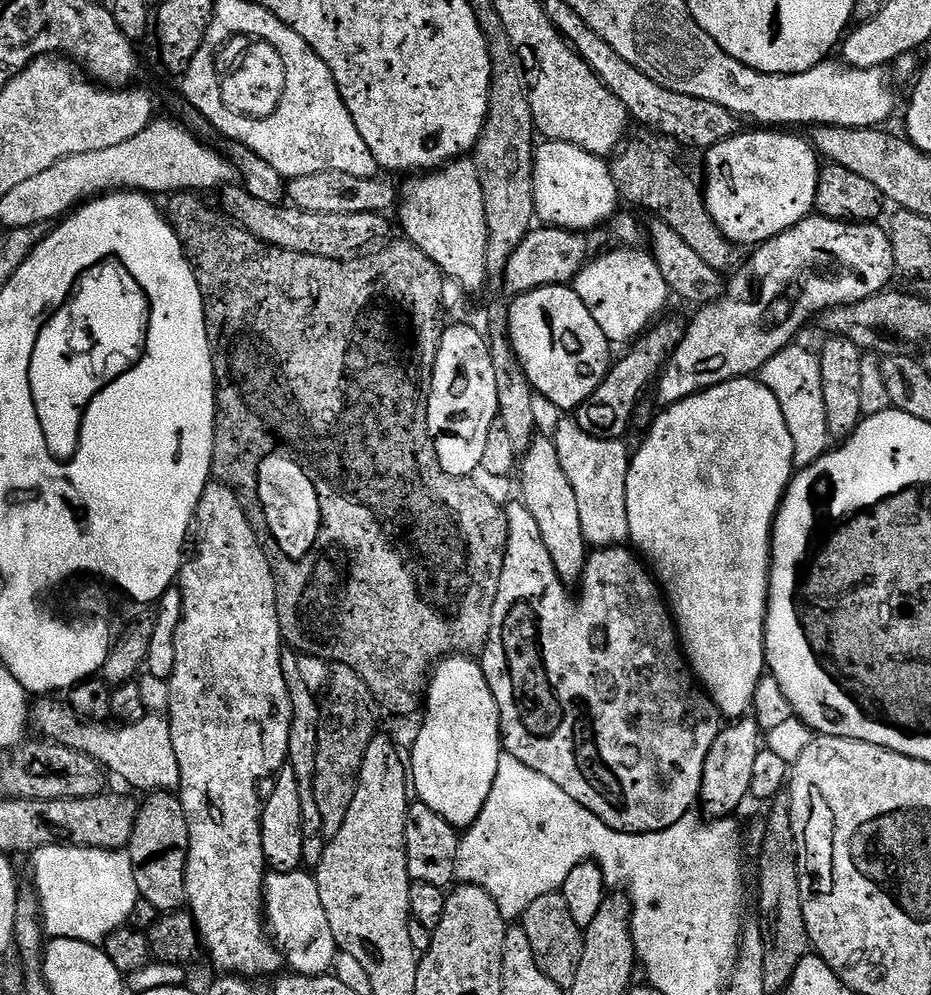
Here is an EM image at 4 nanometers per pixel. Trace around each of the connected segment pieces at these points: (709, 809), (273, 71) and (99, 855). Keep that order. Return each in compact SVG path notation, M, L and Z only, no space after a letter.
M741 718L725 723L720 729L710 754L706 754L706 770L702 770L702 790L698 801L703 815L713 820L731 817L732 812L750 796L750 778L754 761L762 747L762 729L755 718Z
M262 38L246 40L238 50L228 67L221 67L216 72L216 83L218 90L222 90L226 114L232 118L263 122L270 118L272 112L276 112L276 106L282 102L284 68L278 58L278 47L272 40Z
M51 844L31 853L32 876L36 879L34 891L40 899L40 918L44 935L61 940L81 940L99 945L115 928L125 927L131 918L131 910L139 898L134 879L133 863L127 851L107 851L105 848L74 847L67 844Z

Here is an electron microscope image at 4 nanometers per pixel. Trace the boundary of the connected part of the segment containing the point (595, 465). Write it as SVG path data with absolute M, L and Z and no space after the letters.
M575 418L561 419L555 437L562 470L574 486L578 498L578 518L582 518L584 543L593 549L615 548L629 543L630 522L626 514L626 478L630 463L630 448L624 440L594 438L578 426Z

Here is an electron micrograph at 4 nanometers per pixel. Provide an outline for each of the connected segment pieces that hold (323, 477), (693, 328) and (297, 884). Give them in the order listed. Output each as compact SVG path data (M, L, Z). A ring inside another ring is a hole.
M191 190L169 195L167 197L168 208L166 207L166 215L173 230L176 231L177 238L180 239L180 244L184 248L186 258L196 275L196 281L200 287L202 302L204 303L204 317L206 318L208 341L212 347L212 365L214 366L214 374L216 375L216 429L214 430L212 470L220 470L219 474L224 474L226 472L226 466L250 466L248 468L248 474L250 474L250 470L252 470L252 474L256 474L254 516L258 512L258 522L250 522L250 526L255 530L258 542L264 547L266 558L272 564L272 570L276 574L276 605L278 606L278 622L280 623L280 635L283 643L287 647L295 648L297 653L314 655L327 662L331 662L333 665L341 664L350 670L354 670L354 674L358 674L358 678L362 678L362 682L366 682L366 686L372 691L372 696L376 700L377 705L383 711L385 708L390 715L412 716L416 711L417 715L426 700L425 692L430 679L430 673L441 660L450 656L471 657L473 654L483 653L484 645L487 644L488 635L490 634L492 611L494 610L494 602L498 598L498 586L502 578L504 555L506 554L506 546L508 545L508 520L504 516L504 508L501 505L495 504L484 491L478 490L478 486L471 478L446 474L446 470L442 470L442 466L438 462L438 454L434 450L432 435L428 429L428 391L432 389L434 362L438 358L438 346L440 345L440 339L446 327L446 321L444 321L446 319L446 313L444 303L442 302L442 286L446 277L440 271L440 267L434 262L430 262L430 258L426 258L426 254L422 254L422 250L418 250L418 246L414 246L407 238L399 238L400 240L394 241L393 244L385 243L383 247L376 250L381 250L381 252L373 251L371 254L364 254L359 258L350 260L331 260L330 258L318 258L310 254L294 254L290 250L282 250L281 248L275 248L266 242L262 242L254 234L240 227L239 224L230 222L229 217L225 216L219 207L211 208L204 199L205 197L203 195ZM286 536L294 536L298 540L304 540L306 546L308 546L308 550L304 554L288 560L286 552L280 548L282 544L278 542L278 540L284 540Z
M819 214L808 216L790 230L764 241L752 257L731 273L724 294L713 304L703 305L684 330L684 341L676 347L666 367L654 384L660 406L677 404L728 380L738 380L759 373L804 328L804 323L828 308L862 302L885 291L898 269L892 243L879 223L861 224L847 220L831 220Z
M269 871L264 878L264 914L266 927L271 939L276 947L280 949L287 967L295 975L326 976L335 969L338 949L336 947L336 939L334 938L334 930L330 930L330 922L326 918L326 909L323 908L322 897L318 894L318 882L311 871Z

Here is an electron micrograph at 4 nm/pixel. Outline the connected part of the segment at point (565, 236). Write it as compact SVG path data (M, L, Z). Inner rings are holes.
M533 227L526 234L526 238L522 238L518 250L510 254L510 262L506 262L502 283L509 292L509 297L515 298L523 292L533 292L555 284L571 285L593 255L592 244L588 238L588 232L571 232L569 228Z

